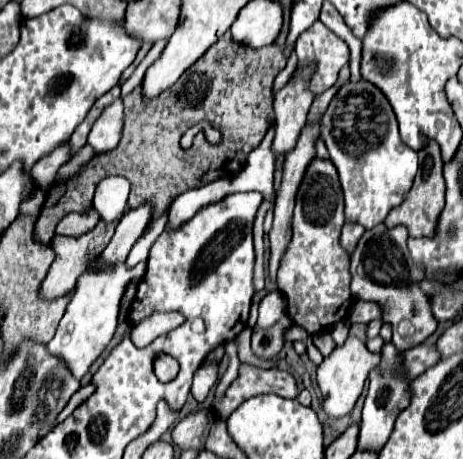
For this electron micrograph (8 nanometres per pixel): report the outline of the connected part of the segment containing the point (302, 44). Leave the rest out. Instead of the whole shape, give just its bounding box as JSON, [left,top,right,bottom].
[296,20,350,94]

